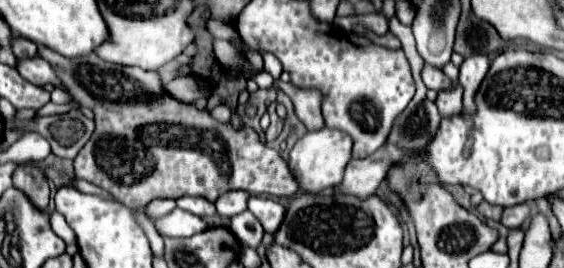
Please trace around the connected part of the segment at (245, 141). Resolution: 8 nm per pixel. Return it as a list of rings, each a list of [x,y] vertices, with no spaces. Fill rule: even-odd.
[[[39,46],[37,54],[49,60],[73,98],[95,112],[95,132],[75,158],[75,176],[111,192],[121,204],[139,208],[155,198],[181,196],[205,196],[215,202],[229,190],[287,198],[299,192],[285,158],[261,144],[253,128],[237,130],[217,122],[209,112],[173,100],[161,90],[155,72],[109,64],[95,54],[65,58],[47,46]],[[149,152],[155,162],[151,172]]]

